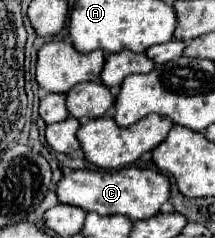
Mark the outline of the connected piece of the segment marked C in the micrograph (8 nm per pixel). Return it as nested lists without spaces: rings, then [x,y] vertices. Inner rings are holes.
[[[123,168],[123,170],[75,170],[65,174],[57,184],[57,198],[61,204],[79,206],[85,212],[97,212],[101,216],[121,214],[129,220],[141,220],[155,216],[169,200],[169,180],[161,172],[141,170],[141,168]]]

